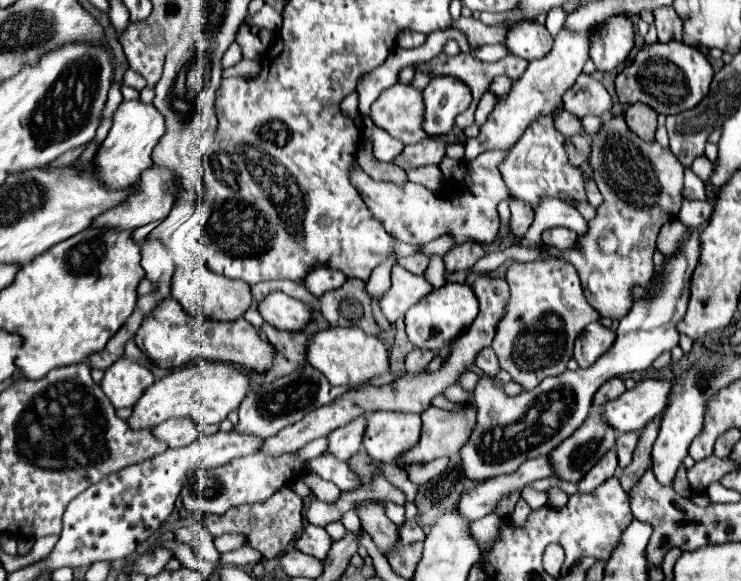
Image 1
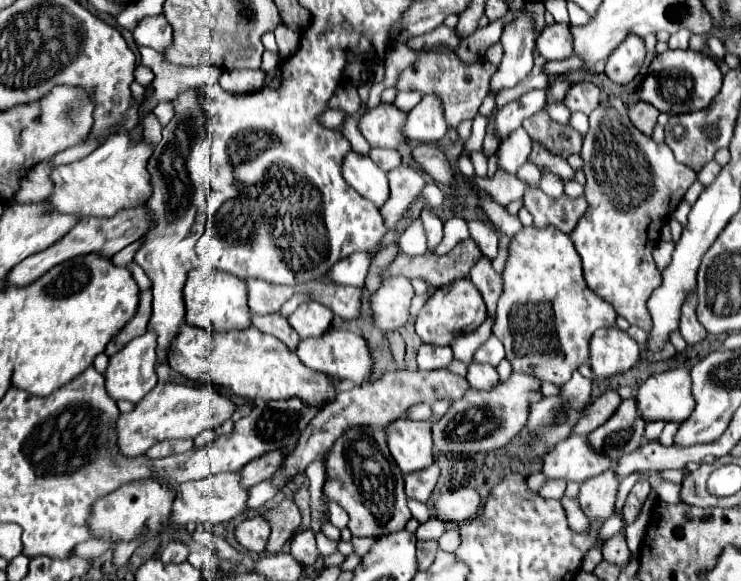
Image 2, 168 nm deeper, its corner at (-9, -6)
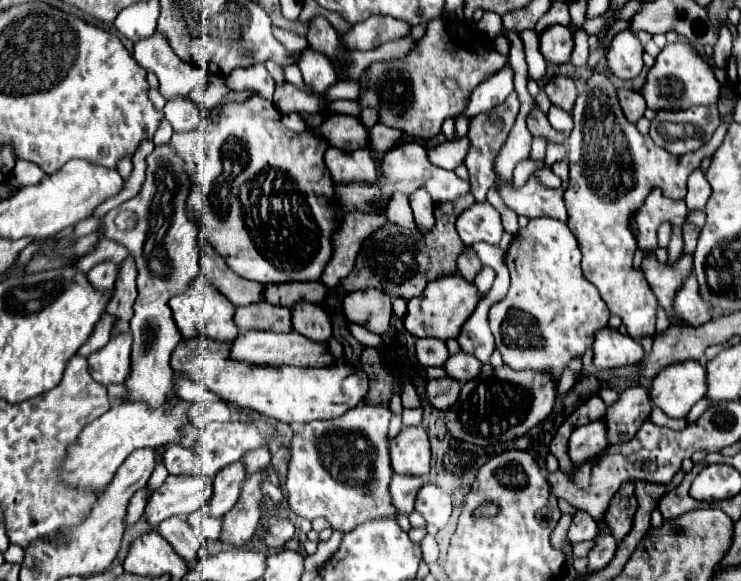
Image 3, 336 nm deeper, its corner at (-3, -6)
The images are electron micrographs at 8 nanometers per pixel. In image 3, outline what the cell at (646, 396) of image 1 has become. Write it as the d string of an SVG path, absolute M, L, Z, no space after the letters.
M698 360L670 364L650 388L650 398L668 416L682 418L706 394L706 368Z

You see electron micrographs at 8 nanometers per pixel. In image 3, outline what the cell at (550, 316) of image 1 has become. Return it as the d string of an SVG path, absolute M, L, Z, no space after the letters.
M534 218L526 228L522 228L514 244L508 250L508 270L510 270L510 290L506 298L490 308L490 330L496 338L496 348L500 350L504 362L514 370L552 368L558 378L574 356L582 356L594 342L594 334L608 324L610 312L602 302L598 290L584 278L580 268L580 248L566 226L554 218Z

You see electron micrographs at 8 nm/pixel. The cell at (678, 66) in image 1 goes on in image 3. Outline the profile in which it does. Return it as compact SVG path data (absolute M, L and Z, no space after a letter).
M684 40L666 44L656 58L656 64L648 72L648 80L642 88L646 106L652 110L686 110L690 106L712 106L720 98L720 84L714 76L714 68Z

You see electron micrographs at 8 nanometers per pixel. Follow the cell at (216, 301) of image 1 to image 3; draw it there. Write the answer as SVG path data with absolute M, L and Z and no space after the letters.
M198 274L188 290L184 294L178 294L174 298L170 298L168 302L170 310L172 310L172 318L180 330L180 334L184 336L184 340L190 338L200 338L206 336L210 340L218 340L218 342L230 342L238 336L238 326L234 324L234 306L230 304L230 300L226 296L222 296L204 274Z

